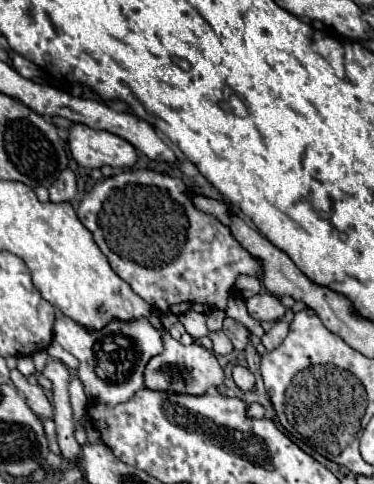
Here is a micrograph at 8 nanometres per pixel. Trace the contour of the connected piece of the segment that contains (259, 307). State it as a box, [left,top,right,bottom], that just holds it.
[245,292,285,322]

